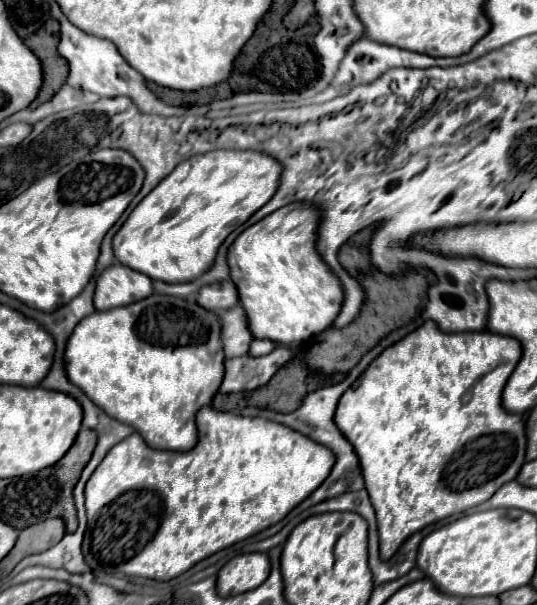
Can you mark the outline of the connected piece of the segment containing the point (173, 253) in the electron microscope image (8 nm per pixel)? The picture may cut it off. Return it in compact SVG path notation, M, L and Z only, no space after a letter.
M211 150L187 158L137 204L127 222L119 228L113 238L117 262L147 274L151 280L191 282L199 278L213 264L217 248L227 234L239 228L253 212L271 200L277 192L281 170L281 164L273 156L257 150Z

